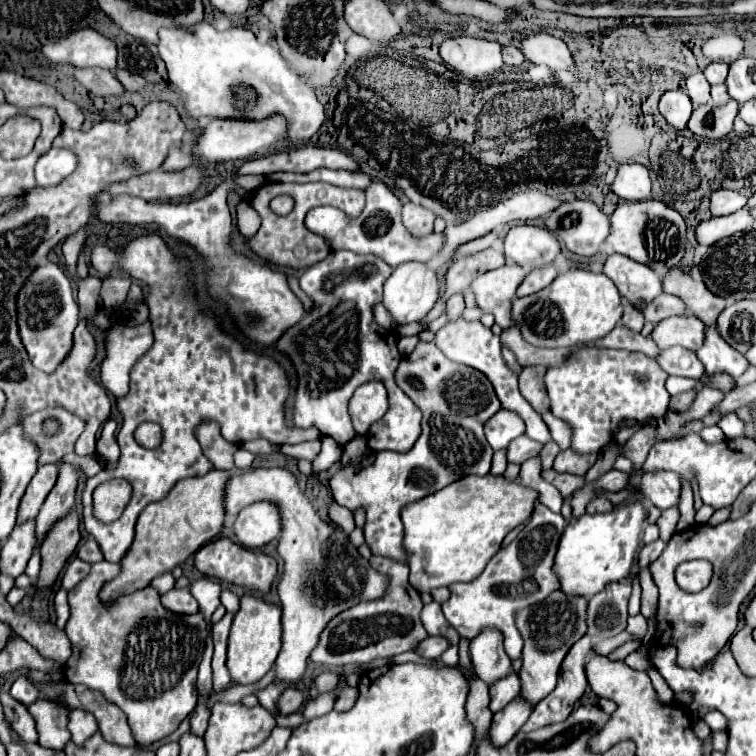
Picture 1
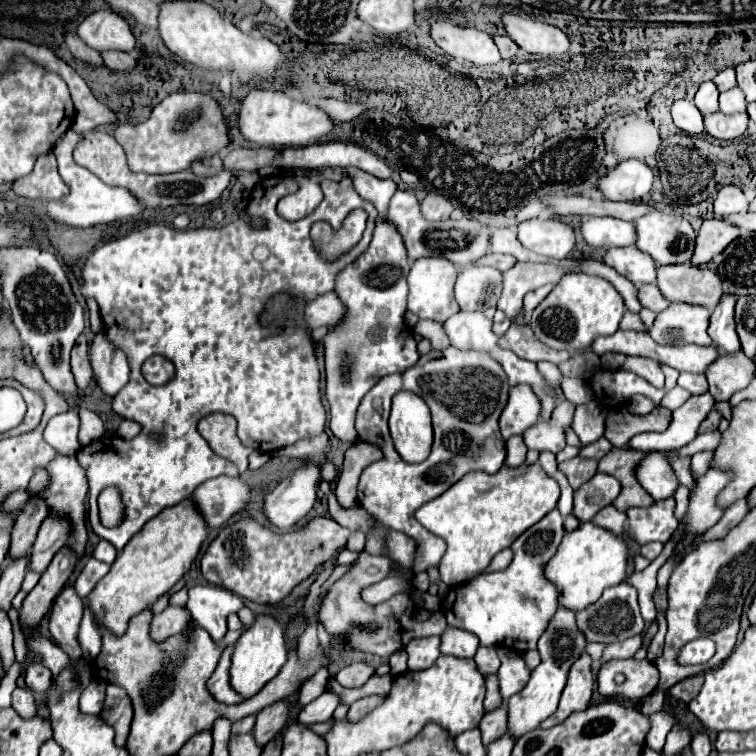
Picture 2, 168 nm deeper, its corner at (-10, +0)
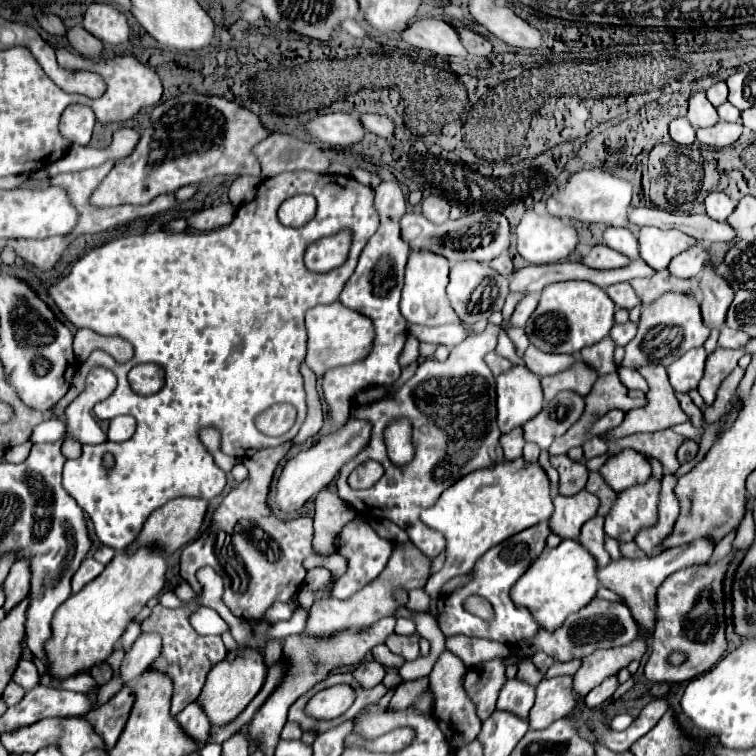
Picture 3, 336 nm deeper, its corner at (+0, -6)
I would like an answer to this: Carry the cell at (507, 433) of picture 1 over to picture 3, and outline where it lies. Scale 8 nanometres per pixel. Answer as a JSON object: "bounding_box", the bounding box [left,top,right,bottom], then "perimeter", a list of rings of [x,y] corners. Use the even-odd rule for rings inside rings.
{"bounding_box":[496,366,542,434],"perimeter":[[[514,366],[496,378],[498,386],[498,428],[502,434],[524,426],[542,410],[540,378],[526,366]]]}

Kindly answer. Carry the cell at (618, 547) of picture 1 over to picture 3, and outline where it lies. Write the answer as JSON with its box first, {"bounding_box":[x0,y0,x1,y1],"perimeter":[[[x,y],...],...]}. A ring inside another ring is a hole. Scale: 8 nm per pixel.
{"bounding_box":[512,540,598,630],"perimeter":[[[562,540],[556,548],[546,548],[544,554],[524,572],[512,588],[512,602],[524,606],[546,630],[556,630],[570,614],[582,610],[598,590],[598,564],[596,558],[580,546],[578,540]]]}

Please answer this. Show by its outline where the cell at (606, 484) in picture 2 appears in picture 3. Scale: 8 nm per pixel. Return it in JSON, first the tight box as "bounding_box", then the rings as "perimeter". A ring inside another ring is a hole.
{"bounding_box":[550,490,600,538],"perimeter":[[[580,490],[574,496],[556,496],[550,530],[562,538],[578,538],[582,524],[596,516],[598,506],[600,498],[588,490]]]}

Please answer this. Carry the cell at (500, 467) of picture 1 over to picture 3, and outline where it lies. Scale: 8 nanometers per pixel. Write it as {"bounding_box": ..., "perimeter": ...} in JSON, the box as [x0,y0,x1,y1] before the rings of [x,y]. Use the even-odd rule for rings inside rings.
{"bounding_box":[500,428,524,460],"perimeter":[[[516,428],[508,434],[500,436],[500,446],[504,450],[504,460],[516,460],[522,456],[522,448],[524,448],[524,438],[522,438],[522,428]]]}

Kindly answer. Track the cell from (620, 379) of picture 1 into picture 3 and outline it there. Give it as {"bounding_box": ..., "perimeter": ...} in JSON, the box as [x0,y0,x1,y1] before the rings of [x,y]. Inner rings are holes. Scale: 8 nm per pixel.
{"bounding_box":[618,366,648,394],"perimeter":[[[618,366],[618,376],[620,376],[620,382],[622,382],[628,390],[642,390],[644,394],[648,394],[648,382],[646,382],[634,368]]]}

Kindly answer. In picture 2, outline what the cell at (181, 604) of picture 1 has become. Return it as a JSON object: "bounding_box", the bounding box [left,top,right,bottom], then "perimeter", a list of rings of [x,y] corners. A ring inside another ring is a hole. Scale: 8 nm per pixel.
{"bounding_box":[150,606,190,642],"perimeter":[[[168,606],[162,614],[154,616],[150,622],[150,636],[154,642],[164,642],[166,638],[182,632],[190,620],[190,612],[184,606]]]}

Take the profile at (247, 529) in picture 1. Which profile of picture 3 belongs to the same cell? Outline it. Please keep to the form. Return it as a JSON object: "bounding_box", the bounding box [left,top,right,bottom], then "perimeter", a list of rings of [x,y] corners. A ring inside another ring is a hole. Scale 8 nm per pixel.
{"bounding_box":[276,418,370,514],"perimeter":[[[350,418],[348,424],[344,424],[344,428],[338,428],[328,436],[322,436],[312,448],[302,450],[294,458],[290,458],[276,484],[276,508],[286,514],[302,508],[310,496],[316,496],[322,488],[326,488],[332,482],[332,478],[338,474],[344,462],[348,462],[358,450],[366,446],[368,438],[370,438],[370,424],[364,420]]]}

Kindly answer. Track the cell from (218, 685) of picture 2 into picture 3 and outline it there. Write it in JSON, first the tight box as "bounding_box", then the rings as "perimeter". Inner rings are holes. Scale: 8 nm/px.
{"bounding_box":[176,702,210,742],"perimeter":[[[198,702],[188,704],[178,716],[176,720],[180,722],[180,726],[186,730],[186,734],[190,734],[194,740],[204,742],[210,734],[210,722],[208,716],[204,714],[204,708],[200,708]]]}

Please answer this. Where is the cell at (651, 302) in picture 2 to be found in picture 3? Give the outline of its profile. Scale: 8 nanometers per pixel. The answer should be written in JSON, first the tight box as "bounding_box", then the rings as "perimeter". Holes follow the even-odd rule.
{"bounding_box":[606,282,642,310],"perimeter":[[[620,282],[620,284],[612,284],[606,288],[606,294],[610,296],[610,300],[616,304],[616,308],[626,308],[632,310],[634,306],[642,306],[638,294],[632,290],[632,286],[628,282]]]}

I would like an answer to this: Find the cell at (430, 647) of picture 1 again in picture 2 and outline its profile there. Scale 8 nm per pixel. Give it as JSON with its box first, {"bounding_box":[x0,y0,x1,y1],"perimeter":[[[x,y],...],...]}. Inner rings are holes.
{"bounding_box":[406,636,440,672],"perimeter":[[[438,636],[414,638],[406,646],[406,652],[408,652],[408,670],[410,672],[430,668],[440,656],[440,638]]]}

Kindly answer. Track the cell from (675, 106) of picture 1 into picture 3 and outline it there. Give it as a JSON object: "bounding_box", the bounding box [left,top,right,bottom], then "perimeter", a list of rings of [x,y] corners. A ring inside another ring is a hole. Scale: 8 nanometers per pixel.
{"bounding_box":[670,118,696,146],"perimeter":[[[674,118],[670,122],[670,136],[676,144],[688,146],[696,140],[696,130],[692,128],[692,124],[686,118]]]}

